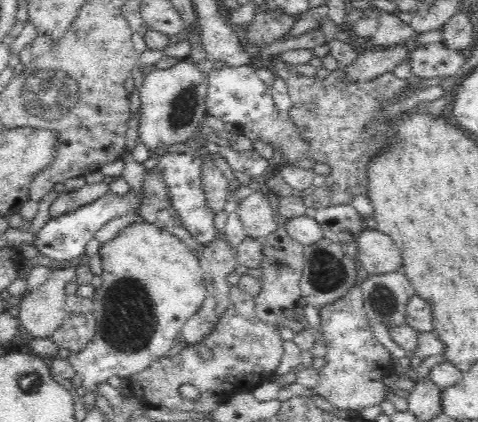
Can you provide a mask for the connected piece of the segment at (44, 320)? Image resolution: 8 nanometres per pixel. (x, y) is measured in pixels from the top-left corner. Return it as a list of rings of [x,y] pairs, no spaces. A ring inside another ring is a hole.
[[[57,268],[43,285],[23,297],[17,317],[27,335],[50,338],[61,327],[66,316],[66,286],[75,279],[75,268]]]

